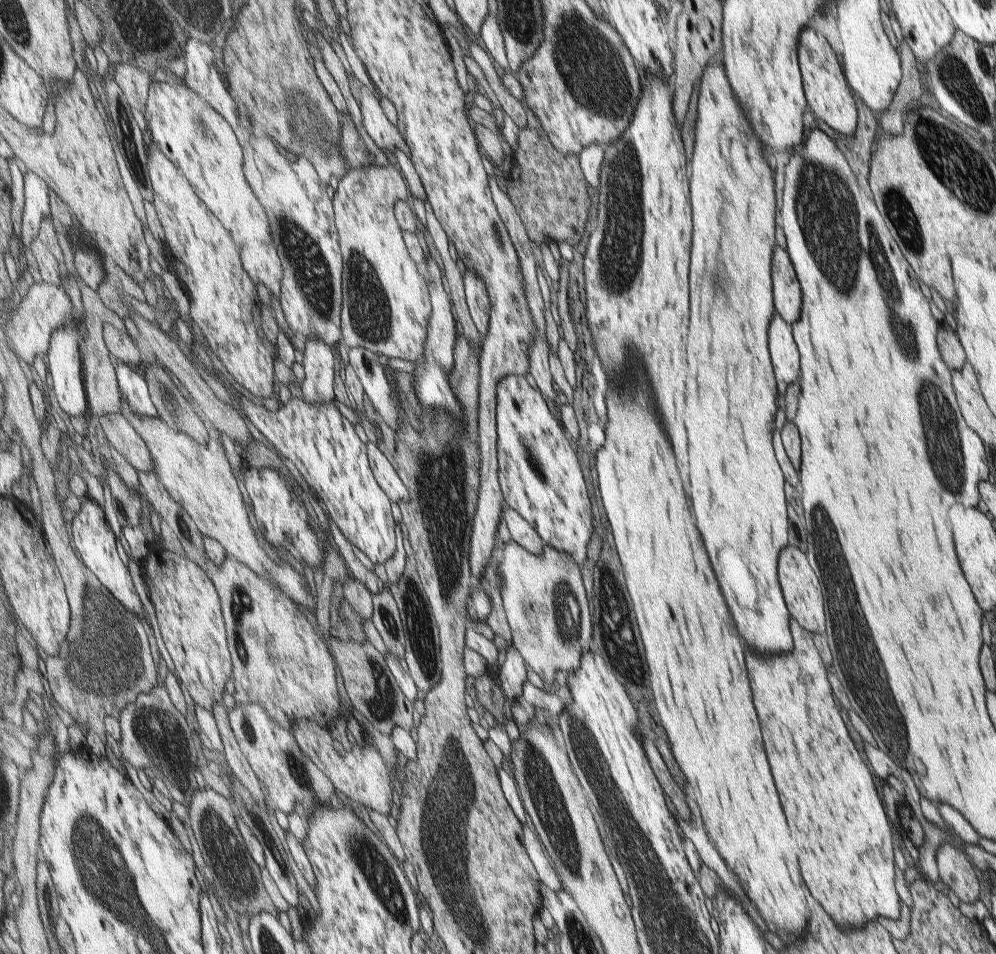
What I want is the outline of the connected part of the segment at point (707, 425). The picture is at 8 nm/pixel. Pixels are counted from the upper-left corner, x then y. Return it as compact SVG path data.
M722 62L704 68L699 80L699 95L697 98L697 122L695 122L695 146L691 156L690 178L690 207L693 208L695 222L695 246L691 246L691 334L687 334L687 366L691 366L691 382L687 382L687 398L691 398L691 418L687 418L687 440L689 440L689 492L691 506L695 510L695 524L703 530L703 538L707 538L707 554L711 554L711 566L715 566L715 574L719 574L719 586L723 586L723 598L727 598L727 606L731 606L731 614L735 614L735 628L741 638L749 644L749 648L761 654L773 652L786 653L792 649L793 636L790 634L788 620L790 614L785 606L784 598L778 583L777 563L779 550L787 544L787 510L783 498L783 474L779 464L775 462L771 448L771 432L775 418L776 380L771 370L769 354L767 354L767 324L773 316L773 300L771 300L771 250L775 246L773 240L773 216L775 216L775 198L773 198L773 172L767 166L761 144L757 140L750 119L746 117L742 104L734 95L730 81L726 77L726 68Z

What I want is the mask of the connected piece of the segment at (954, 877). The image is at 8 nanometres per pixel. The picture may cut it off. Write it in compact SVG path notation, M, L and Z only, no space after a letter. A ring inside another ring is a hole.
M944 843L936 850L936 865L939 880L955 893L961 903L971 904L978 900L979 882L964 854Z

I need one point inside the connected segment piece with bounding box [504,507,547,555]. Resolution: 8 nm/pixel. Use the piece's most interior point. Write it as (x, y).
(521, 530)

